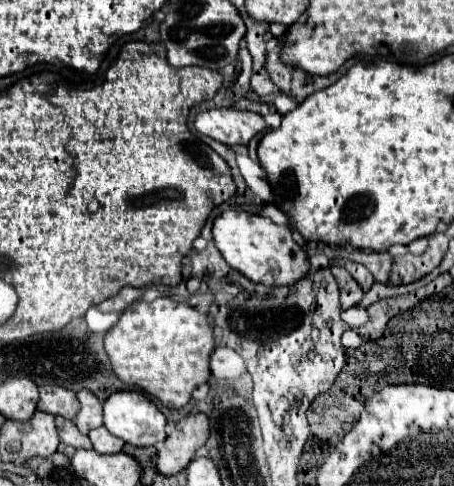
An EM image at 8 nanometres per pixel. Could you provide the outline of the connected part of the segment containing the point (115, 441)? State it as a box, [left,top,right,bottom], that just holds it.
[88,426,124,454]

